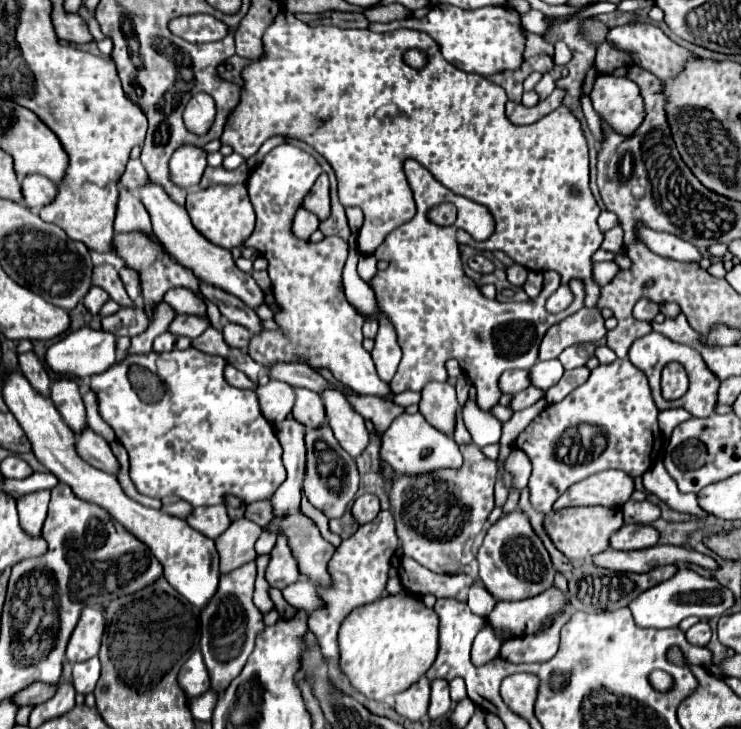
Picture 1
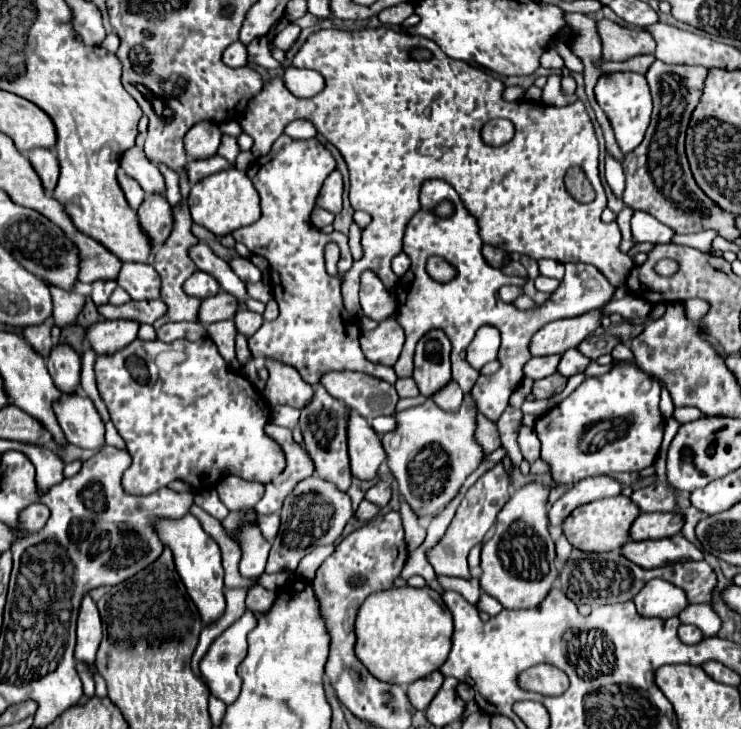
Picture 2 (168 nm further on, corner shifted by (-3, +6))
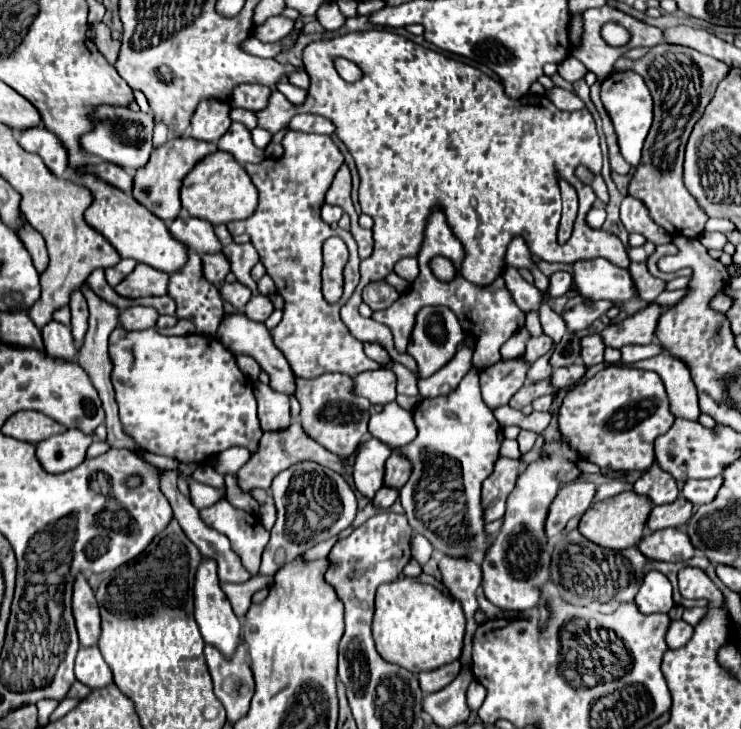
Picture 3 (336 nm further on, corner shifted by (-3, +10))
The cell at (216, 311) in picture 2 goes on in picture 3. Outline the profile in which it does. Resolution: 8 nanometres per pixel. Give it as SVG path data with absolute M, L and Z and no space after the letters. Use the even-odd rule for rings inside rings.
M224 282L224 284L220 286L220 296L222 296L222 300L230 302L236 310L242 312L242 308L246 306L246 302L250 300L252 294L250 294L250 290L248 290L244 284L240 284L240 282L234 282L234 284Z

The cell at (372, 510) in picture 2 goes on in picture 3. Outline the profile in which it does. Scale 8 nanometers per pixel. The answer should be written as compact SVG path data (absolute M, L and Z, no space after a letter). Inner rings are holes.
M380 488L378 492L376 492L376 496L372 498L372 504L376 506L376 508L390 508L392 504L394 504L394 500L398 498L398 490L392 490L392 488Z

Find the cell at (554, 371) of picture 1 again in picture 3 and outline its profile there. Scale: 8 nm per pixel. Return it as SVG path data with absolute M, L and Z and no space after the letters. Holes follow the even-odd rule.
M598 334L586 336L580 340L580 358L584 362L584 366L596 366L600 362L604 362L604 344L600 342Z

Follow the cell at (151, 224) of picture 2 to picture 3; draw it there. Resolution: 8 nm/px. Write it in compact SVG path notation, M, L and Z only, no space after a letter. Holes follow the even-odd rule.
M168 138L168 142L152 152L152 158L148 160L148 166L144 170L136 172L134 178L134 198L140 200L154 216L164 220L166 224L174 222L180 214L180 186L184 176L208 154L214 154L218 150L212 142L196 142L194 138Z

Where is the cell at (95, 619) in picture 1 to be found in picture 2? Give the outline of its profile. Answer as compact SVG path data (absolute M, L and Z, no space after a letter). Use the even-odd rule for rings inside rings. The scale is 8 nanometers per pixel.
M90 594L82 598L80 614L78 614L78 644L76 644L76 660L92 664L96 658L98 644L102 640L102 622L98 608Z

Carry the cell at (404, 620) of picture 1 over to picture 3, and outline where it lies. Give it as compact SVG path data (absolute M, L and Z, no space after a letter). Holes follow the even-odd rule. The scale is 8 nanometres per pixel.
M428 574L416 578L398 578L382 584L376 592L372 636L376 652L390 664L412 670L414 674L436 670L460 658L466 618L460 602L448 596L440 580Z

